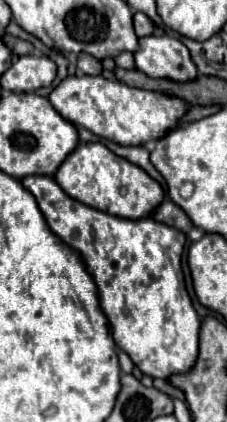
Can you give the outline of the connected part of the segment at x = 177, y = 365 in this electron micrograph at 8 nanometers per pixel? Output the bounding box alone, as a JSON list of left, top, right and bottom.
[22,175,200,379]

